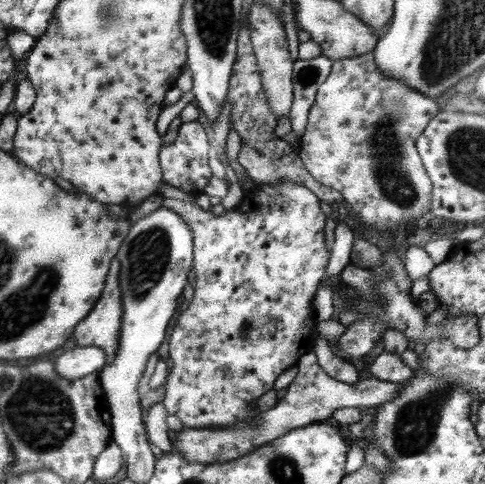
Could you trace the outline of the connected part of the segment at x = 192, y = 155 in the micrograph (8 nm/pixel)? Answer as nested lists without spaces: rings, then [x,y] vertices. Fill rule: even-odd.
[[[200,121],[184,122],[178,128],[176,138],[161,146],[159,152],[159,164],[162,169],[162,178],[165,183],[179,188],[184,193],[201,193],[212,177],[209,157],[212,154],[206,130]]]

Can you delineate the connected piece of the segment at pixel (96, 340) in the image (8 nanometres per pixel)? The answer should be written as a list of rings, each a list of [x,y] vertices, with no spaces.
[[[114,257],[110,262],[110,269],[105,281],[104,289],[98,297],[98,301],[88,314],[80,320],[78,325],[74,326],[72,339],[78,346],[89,346],[102,348],[107,354],[107,361],[110,363],[113,360],[113,355],[118,348],[119,331],[122,323],[122,292],[120,290],[120,261]]]

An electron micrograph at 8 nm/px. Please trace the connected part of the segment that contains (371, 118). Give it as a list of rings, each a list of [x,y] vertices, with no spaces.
[[[373,51],[350,58],[338,59],[333,61],[330,74],[316,91],[314,104],[312,105],[312,108],[310,108],[308,115],[306,130],[304,135],[300,138],[300,151],[298,151],[297,155],[303,162],[304,168],[306,168],[314,179],[327,187],[333,188],[343,196],[342,199],[348,202],[348,204],[352,206],[354,212],[360,217],[360,224],[367,227],[373,226],[378,231],[388,229],[389,227],[395,227],[402,223],[407,224],[407,222],[412,222],[412,220],[420,218],[424,213],[428,212],[431,207],[431,191],[433,186],[430,177],[425,171],[421,156],[418,154],[416,141],[426,129],[429,120],[432,119],[438,111],[440,111],[440,109],[434,99],[409,87],[409,85],[406,85],[406,83],[400,81],[400,79],[386,77],[386,75],[378,69]]]

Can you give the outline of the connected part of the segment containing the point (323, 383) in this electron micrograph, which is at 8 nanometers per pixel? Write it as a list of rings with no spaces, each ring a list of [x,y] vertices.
[[[312,351],[300,356],[295,366],[298,373],[294,381],[281,393],[276,406],[261,412],[255,422],[238,424],[230,428],[185,427],[178,431],[174,441],[171,441],[171,448],[176,448],[186,462],[200,462],[200,464],[230,462],[256,450],[258,446],[262,446],[262,443],[280,438],[294,428],[323,422],[340,408],[355,407],[363,411],[377,408],[380,404],[397,398],[398,392],[404,386],[404,383],[383,382],[373,377],[360,380],[354,385],[339,382],[323,372]]]

